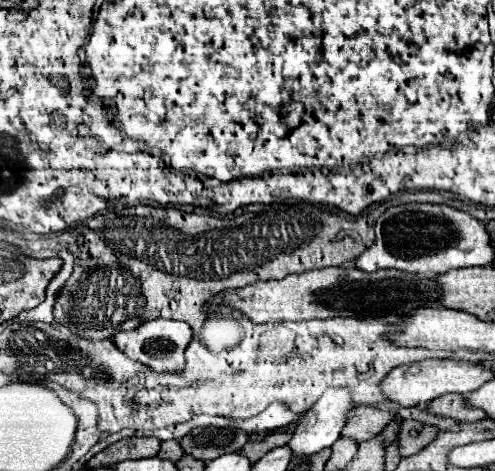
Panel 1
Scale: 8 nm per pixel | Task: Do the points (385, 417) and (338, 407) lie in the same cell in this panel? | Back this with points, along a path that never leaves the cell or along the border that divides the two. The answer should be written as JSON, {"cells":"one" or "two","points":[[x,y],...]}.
{"cells":"two","points":[[342,437],[343,426],[347,423],[348,415],[354,407]]}

